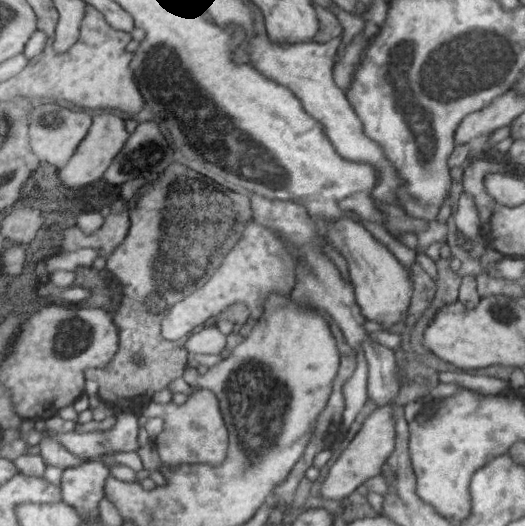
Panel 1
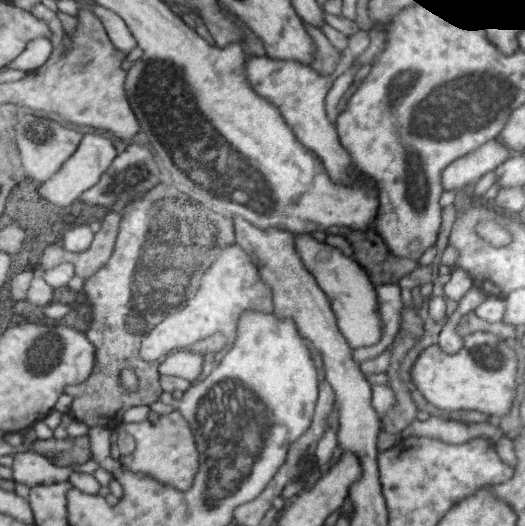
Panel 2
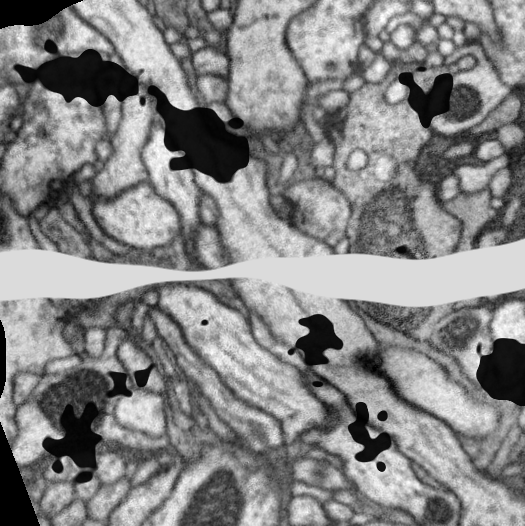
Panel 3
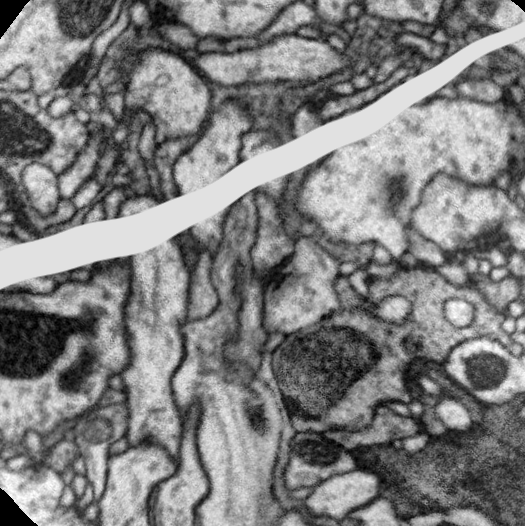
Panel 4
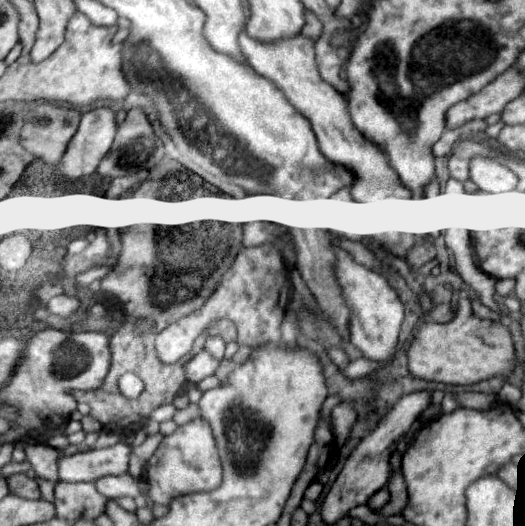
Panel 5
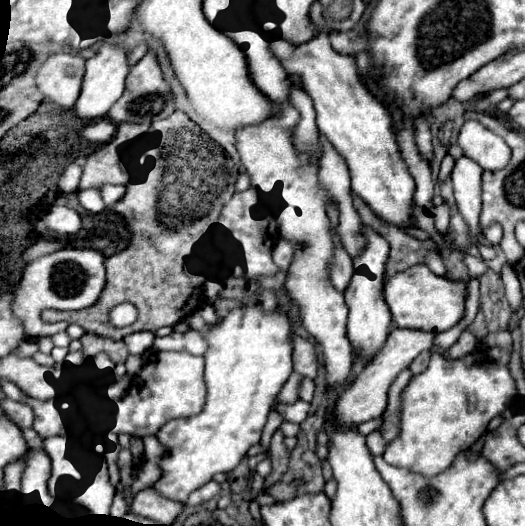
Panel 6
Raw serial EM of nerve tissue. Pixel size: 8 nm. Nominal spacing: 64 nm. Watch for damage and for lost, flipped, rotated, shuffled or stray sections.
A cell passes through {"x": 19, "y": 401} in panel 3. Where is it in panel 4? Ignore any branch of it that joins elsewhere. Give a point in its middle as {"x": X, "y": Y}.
{"x": 18, "y": 80}

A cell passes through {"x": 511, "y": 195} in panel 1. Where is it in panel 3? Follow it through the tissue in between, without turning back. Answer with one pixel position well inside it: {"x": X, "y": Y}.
{"x": 136, "y": 407}

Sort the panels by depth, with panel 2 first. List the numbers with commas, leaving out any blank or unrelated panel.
2, 1, 5, 4, 6, 3

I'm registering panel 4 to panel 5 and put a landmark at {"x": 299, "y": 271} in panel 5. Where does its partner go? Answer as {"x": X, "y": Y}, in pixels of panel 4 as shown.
{"x": 252, "y": 290}

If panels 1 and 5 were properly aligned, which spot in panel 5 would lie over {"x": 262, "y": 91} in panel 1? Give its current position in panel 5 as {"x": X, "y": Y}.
{"x": 247, "y": 77}

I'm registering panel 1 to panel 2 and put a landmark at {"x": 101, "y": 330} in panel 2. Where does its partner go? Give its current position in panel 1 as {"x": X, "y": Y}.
{"x": 120, "y": 312}

